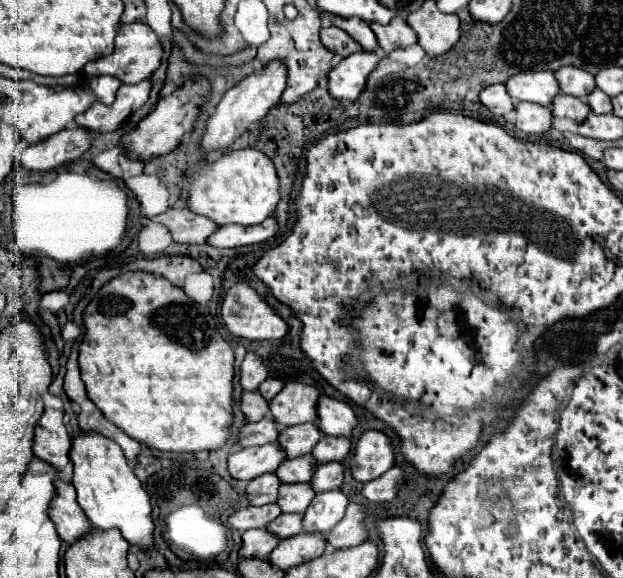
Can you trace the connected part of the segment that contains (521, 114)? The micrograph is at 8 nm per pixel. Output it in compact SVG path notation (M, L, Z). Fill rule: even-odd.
M518 103L516 127L528 135L542 135L552 127L552 111L536 103Z

